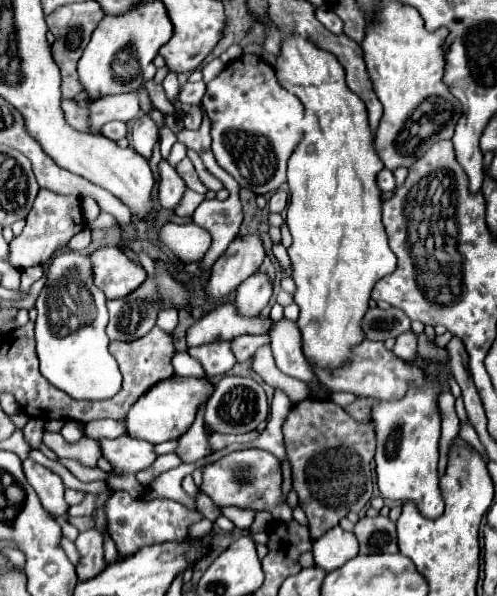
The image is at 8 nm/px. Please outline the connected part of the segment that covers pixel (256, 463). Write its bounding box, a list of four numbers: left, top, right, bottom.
[201,449,287,511]

